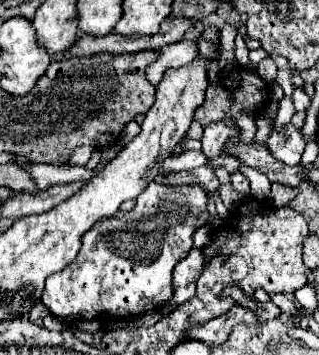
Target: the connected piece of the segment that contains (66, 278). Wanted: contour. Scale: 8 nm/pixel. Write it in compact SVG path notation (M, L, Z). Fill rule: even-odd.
M150 182L144 192L136 198L136 206L130 212L118 212L112 218L104 218L100 222L96 222L84 236L82 236L82 248L76 256L76 260L72 264L66 266L66 272L56 272L50 278L46 278L46 288L42 294L42 302L48 306L48 310L62 318L62 320L100 320L106 316L138 316L144 314L148 310L154 310L156 306L168 302L174 294L174 284L172 284L172 270L174 266L192 250L192 234L204 226L208 222L208 190L204 190L202 186L196 184L182 184L182 186L162 186L158 182Z

